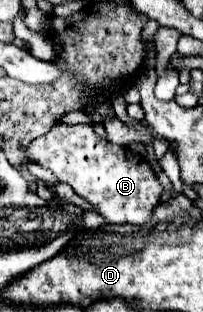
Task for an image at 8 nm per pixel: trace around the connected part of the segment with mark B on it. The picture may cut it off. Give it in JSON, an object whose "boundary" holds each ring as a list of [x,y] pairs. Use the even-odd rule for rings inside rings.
{"boundary":[[[61,125],[31,141],[27,155],[33,163],[49,169],[59,183],[73,187],[107,223],[143,225],[159,203],[163,187],[145,157],[135,157],[129,147],[115,147],[95,135],[93,125]]]}

